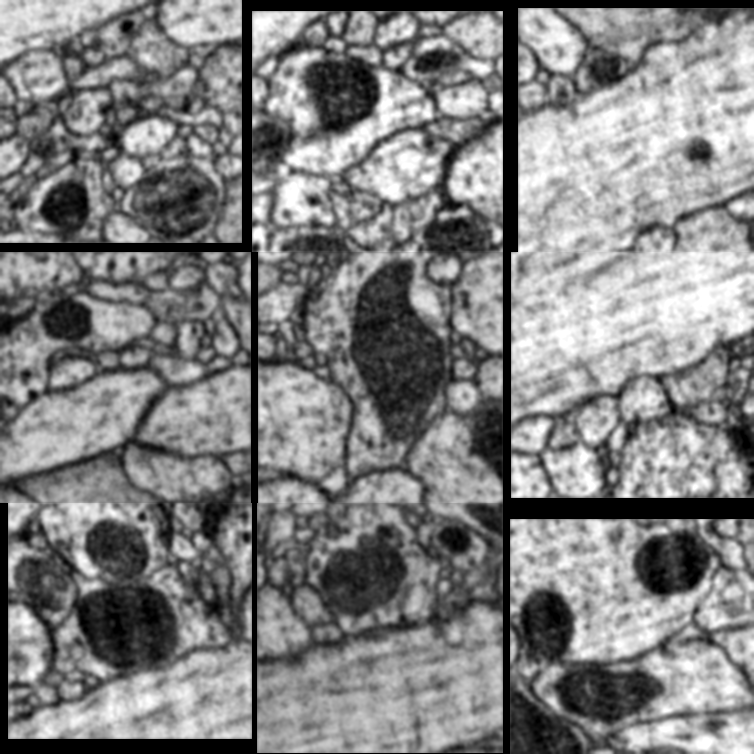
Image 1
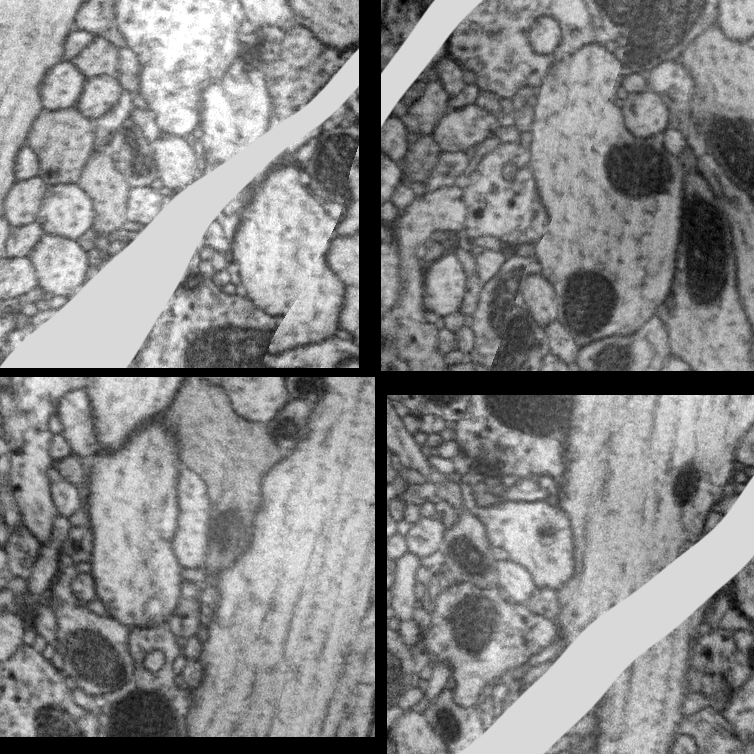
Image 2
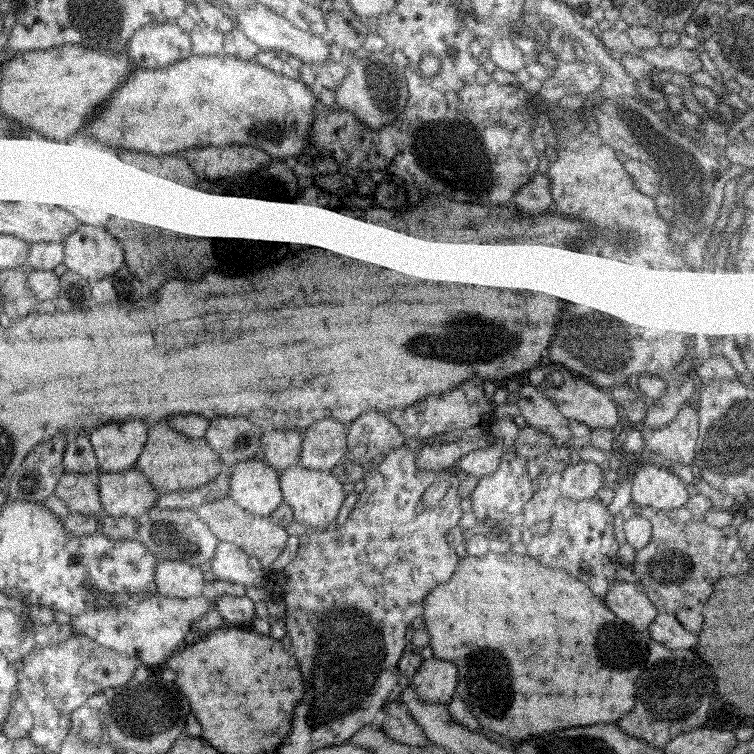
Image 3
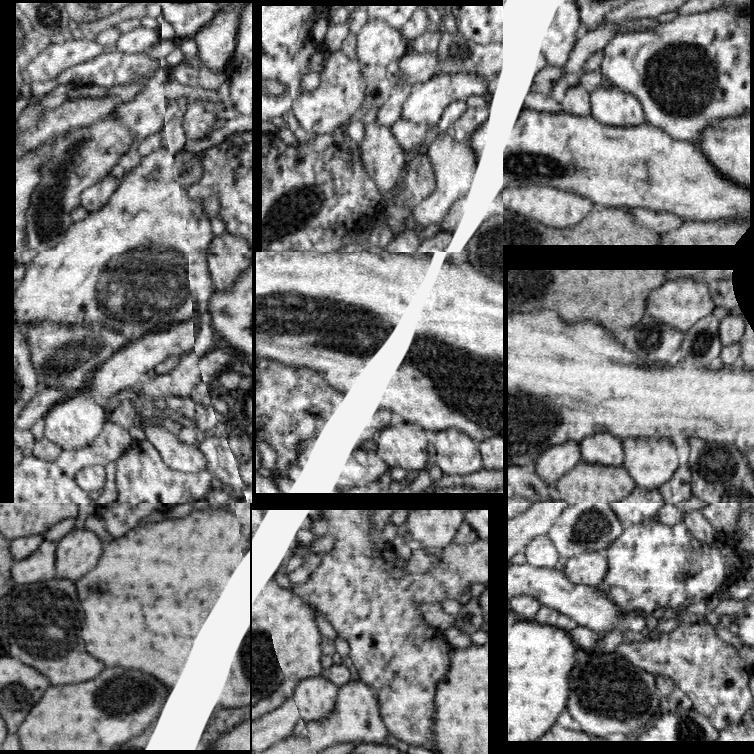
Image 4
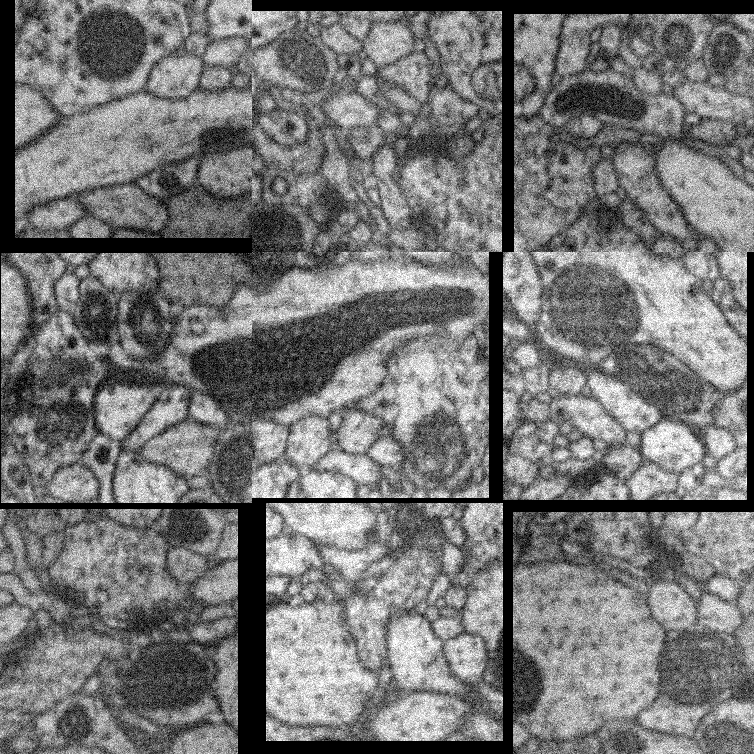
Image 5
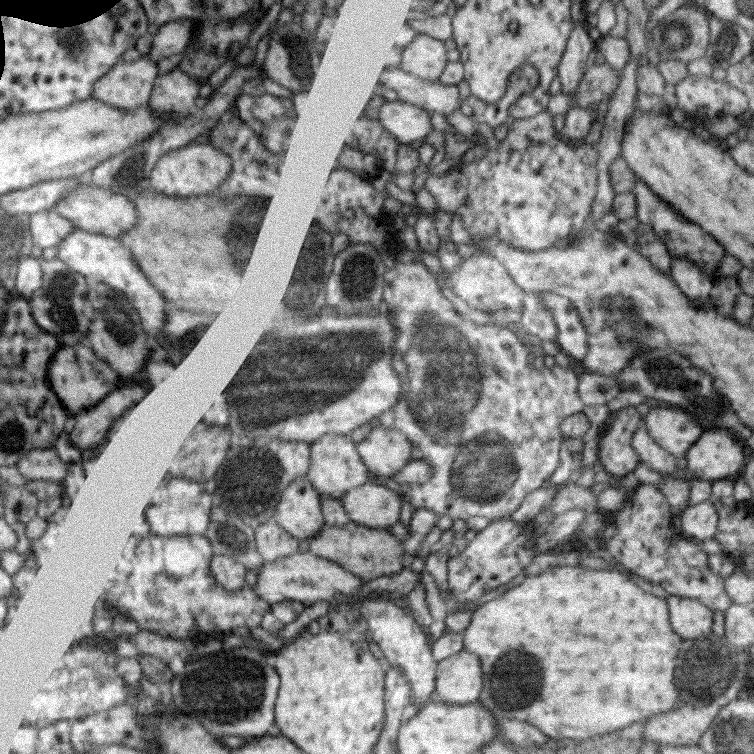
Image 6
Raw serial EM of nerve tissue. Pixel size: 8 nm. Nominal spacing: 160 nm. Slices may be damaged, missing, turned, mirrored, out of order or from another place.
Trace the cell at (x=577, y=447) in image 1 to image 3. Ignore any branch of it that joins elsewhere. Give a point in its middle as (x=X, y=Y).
(x=317, y=498)

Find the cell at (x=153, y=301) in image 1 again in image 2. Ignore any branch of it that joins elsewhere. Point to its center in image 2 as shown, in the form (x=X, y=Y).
(x=23, y=547)

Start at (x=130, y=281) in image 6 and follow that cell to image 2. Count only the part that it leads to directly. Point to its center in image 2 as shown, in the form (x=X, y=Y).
(x=258, y=392)

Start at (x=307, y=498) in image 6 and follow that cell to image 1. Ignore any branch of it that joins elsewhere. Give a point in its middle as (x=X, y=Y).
(x=521, y=482)

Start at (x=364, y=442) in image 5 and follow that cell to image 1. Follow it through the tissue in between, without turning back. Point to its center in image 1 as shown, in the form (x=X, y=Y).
(x=643, y=399)

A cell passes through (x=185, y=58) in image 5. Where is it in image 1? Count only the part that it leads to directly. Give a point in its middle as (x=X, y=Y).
(x=72, y=372)

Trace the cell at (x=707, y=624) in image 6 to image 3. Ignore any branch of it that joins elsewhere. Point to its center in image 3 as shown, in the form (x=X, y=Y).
(x=629, y=603)

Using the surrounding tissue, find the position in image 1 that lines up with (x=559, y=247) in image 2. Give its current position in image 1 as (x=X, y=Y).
(x=616, y=540)

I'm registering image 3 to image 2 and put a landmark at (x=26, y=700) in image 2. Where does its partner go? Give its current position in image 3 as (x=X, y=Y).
(x=419, y=13)

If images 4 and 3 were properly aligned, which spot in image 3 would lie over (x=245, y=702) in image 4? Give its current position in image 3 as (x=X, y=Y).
(x=516, y=742)

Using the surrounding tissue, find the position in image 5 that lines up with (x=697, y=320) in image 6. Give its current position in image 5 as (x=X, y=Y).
(x=663, y=304)

